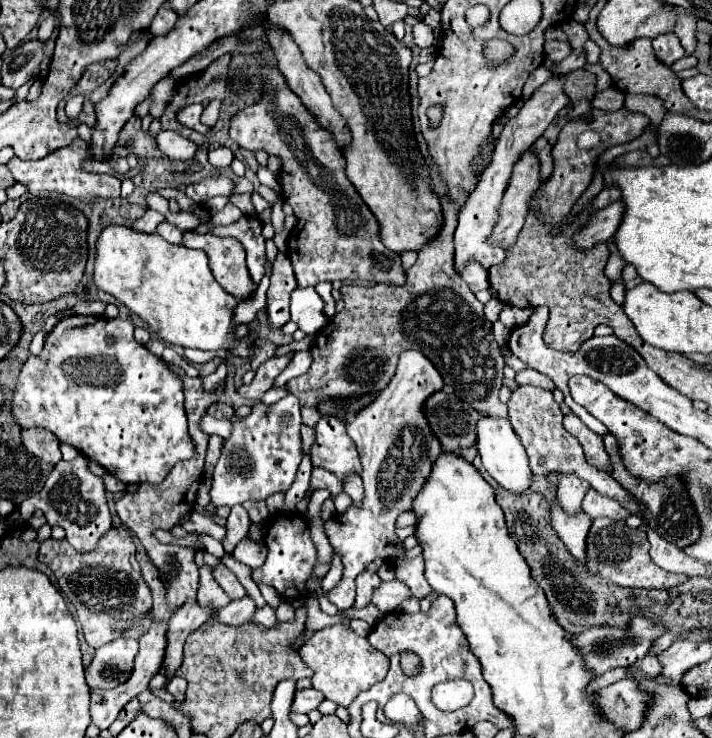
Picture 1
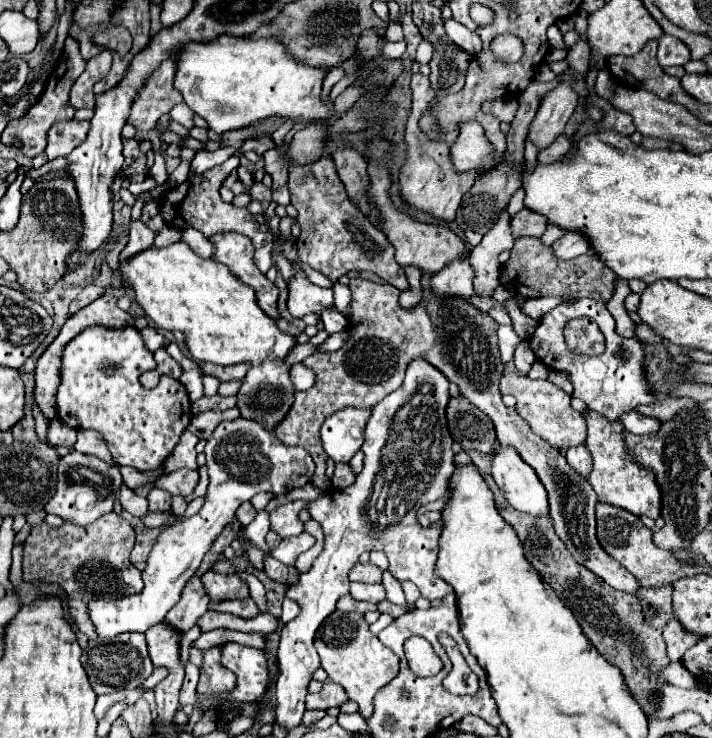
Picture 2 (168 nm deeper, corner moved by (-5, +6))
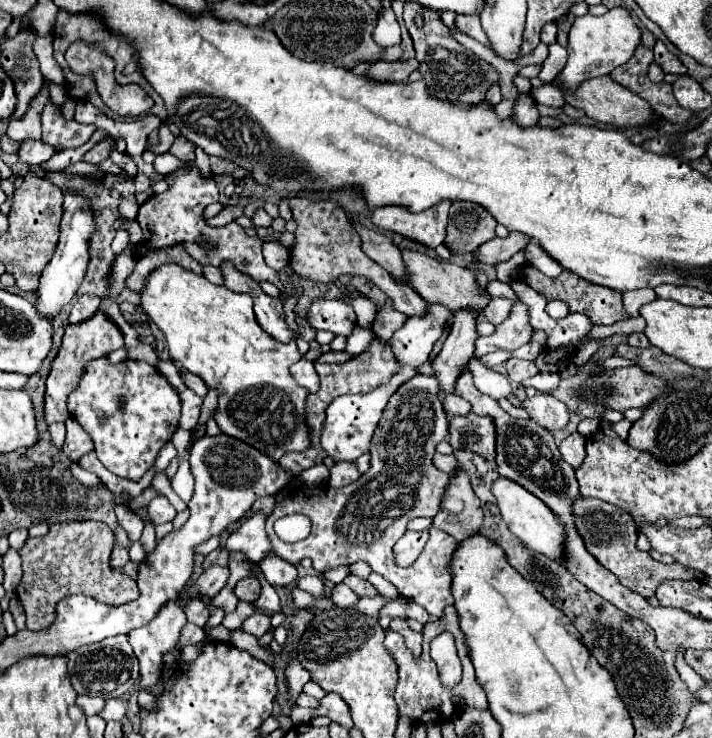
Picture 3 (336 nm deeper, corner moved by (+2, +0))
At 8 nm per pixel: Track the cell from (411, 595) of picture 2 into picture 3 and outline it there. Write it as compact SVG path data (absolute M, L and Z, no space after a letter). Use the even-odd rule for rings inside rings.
M371 573L369 575L369 583L383 595L383 597L387 597L387 599L391 599L391 597L399 597L397 595L397 589L393 587L393 585L389 585L381 575L377 575L377 573Z

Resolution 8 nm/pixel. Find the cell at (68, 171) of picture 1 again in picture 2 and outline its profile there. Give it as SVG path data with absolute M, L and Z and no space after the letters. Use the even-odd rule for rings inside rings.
M76 119L66 123L56 123L48 131L48 147L44 151L48 155L48 161L72 153L72 149L76 149L84 141L88 127L90 127L88 121L76 121Z

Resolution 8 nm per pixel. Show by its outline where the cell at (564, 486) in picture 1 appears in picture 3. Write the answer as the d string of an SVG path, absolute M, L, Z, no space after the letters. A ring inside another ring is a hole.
M577 431L575 433L569 433L563 439L563 443L559 445L559 451L561 451L563 459L573 469L577 469L583 463L583 459L585 459L585 437L581 433L577 433Z

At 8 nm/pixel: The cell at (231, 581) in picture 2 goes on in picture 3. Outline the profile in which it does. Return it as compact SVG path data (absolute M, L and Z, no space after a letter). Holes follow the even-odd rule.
M251 577L251 579L241 579L235 587L235 595L241 599L241 601L247 601L247 603L253 603L259 599L259 593L261 593L261 583L257 577Z

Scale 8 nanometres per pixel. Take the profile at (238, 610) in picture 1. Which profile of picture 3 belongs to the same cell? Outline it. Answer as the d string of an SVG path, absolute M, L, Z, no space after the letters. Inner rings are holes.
M111 699L111 701L105 701L105 707L99 713L99 717L105 721L111 721L111 719L121 721L125 717L125 711L127 711L127 699Z

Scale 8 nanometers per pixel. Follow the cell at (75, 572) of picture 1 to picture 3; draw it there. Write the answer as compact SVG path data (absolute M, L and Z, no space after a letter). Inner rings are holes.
M99 521L85 523L55 523L45 537L27 539L21 549L23 577L15 589L25 615L27 629L39 631L55 621L55 605L67 595L89 595L105 605L125 605L137 599L137 583L119 571L109 567L109 555L113 549L113 531Z

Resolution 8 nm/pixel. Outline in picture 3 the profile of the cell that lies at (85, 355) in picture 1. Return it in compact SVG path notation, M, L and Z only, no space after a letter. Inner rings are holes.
M101 357L89 363L81 375L77 391L69 395L69 413L93 439L99 461L111 473L139 481L153 465L161 447L177 431L181 399L157 367L131 359L111 365L107 357ZM119 397L125 397L121 409Z

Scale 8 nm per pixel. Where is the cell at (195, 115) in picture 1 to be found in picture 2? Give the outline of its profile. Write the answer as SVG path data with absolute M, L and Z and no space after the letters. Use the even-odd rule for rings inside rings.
M184 103L174 105L172 111L170 111L170 115L172 115L172 119L174 119L176 123L184 125L186 129L192 129L192 127L194 127L194 113L192 113L192 109L188 109L188 105L184 105Z

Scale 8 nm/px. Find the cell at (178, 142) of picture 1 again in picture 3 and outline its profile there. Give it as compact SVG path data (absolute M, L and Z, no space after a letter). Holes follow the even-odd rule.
M163 153L163 155L157 155L153 167L157 173L161 175L169 175L169 171L177 171L178 169L189 169L191 162L183 162L177 157L173 156L170 153Z

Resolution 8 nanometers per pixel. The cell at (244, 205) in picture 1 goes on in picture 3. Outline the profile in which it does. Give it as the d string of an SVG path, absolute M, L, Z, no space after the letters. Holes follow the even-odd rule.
M243 199L241 205L235 205L235 207L227 207L223 209L219 215L215 215L213 219L207 219L211 227L221 227L221 225L227 225L231 221L235 221L235 217L241 217L243 215L243 207L249 203L249 199Z

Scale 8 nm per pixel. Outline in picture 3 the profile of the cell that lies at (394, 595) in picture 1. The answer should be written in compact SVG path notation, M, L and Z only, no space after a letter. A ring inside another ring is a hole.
M339 583L339 585L335 585L333 589L331 589L331 601L335 603L335 607L353 607L357 601L359 601L359 597L357 595L353 595L353 591L345 585L345 583Z

